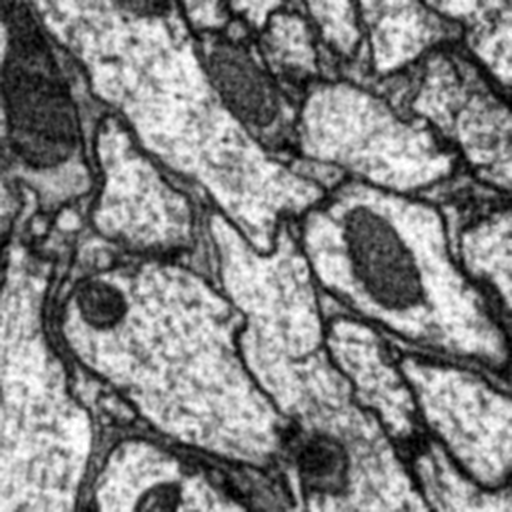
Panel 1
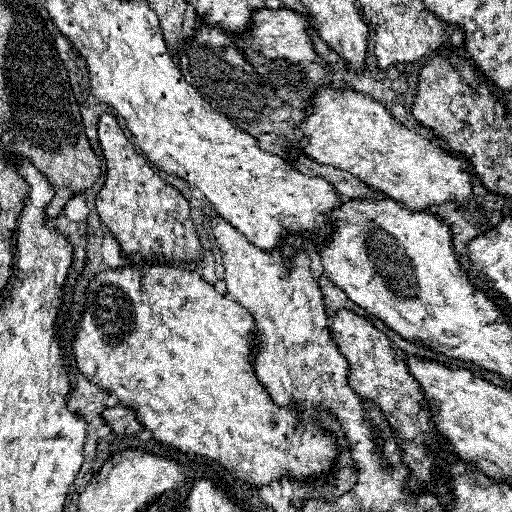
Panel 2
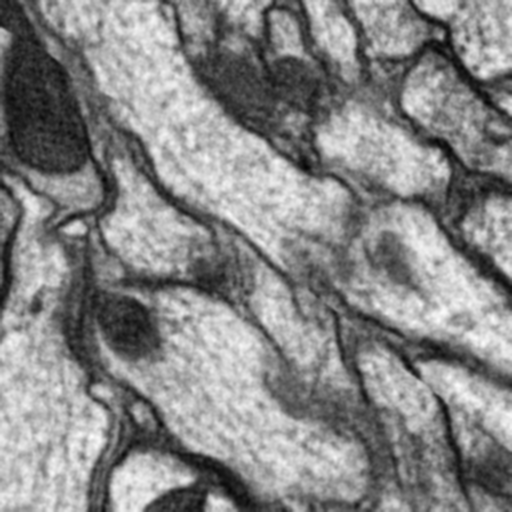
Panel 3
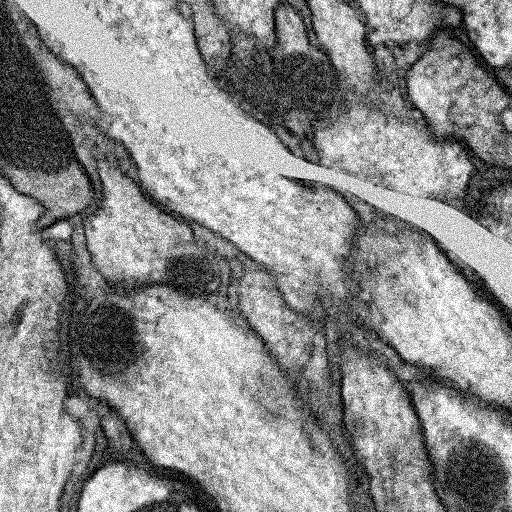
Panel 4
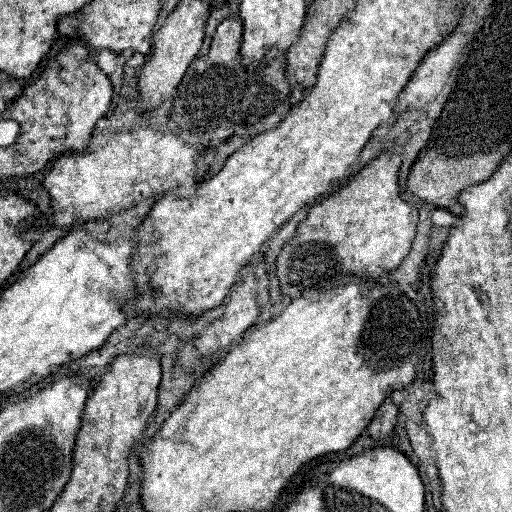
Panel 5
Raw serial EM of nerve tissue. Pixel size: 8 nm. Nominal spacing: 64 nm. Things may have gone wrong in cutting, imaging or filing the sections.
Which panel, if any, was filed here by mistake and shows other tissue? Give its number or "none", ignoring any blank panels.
none

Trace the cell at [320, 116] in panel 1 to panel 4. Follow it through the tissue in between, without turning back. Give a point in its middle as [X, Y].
[374, 150]

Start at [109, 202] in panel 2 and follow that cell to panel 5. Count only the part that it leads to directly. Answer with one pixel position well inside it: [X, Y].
[364, 230]

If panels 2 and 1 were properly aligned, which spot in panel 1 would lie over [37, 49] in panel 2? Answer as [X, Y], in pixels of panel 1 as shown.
[32, 60]

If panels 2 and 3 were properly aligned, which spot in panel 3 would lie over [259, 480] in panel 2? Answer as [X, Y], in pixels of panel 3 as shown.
[277, 486]

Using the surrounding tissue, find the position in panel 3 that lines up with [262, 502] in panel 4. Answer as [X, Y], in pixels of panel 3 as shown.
[289, 486]

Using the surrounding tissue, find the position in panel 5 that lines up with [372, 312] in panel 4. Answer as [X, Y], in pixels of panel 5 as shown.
[133, 303]

